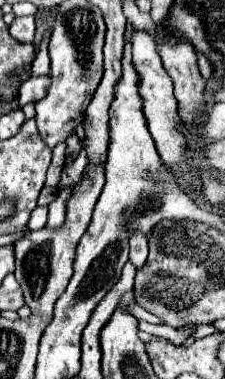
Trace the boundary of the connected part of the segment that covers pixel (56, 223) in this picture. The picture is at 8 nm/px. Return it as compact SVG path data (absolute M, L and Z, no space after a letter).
M61 189L57 199L49 205L49 221L47 221L47 229L57 229L63 225L65 221L65 203L69 199L71 189Z

